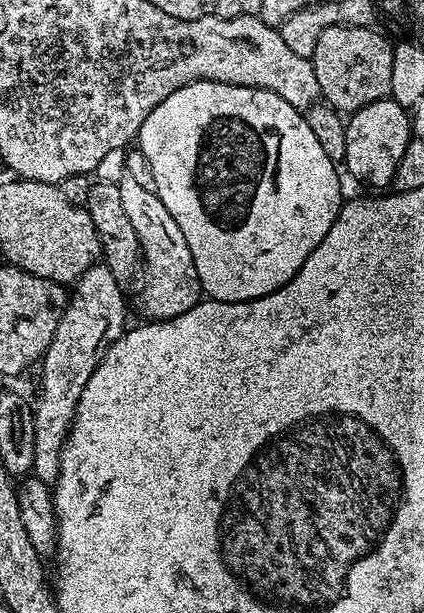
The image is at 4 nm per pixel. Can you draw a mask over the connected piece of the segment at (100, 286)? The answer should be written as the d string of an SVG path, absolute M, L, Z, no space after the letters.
M103 263L89 267L71 286L68 306L64 308L58 331L54 331L54 339L42 358L44 370L40 373L40 394L36 397L36 410L33 408L30 413L34 423L32 473L35 479L52 483L59 476L62 447L72 430L78 399L108 346L126 331L130 305L124 302L124 293L120 289L123 289L121 281L114 279L110 267Z

